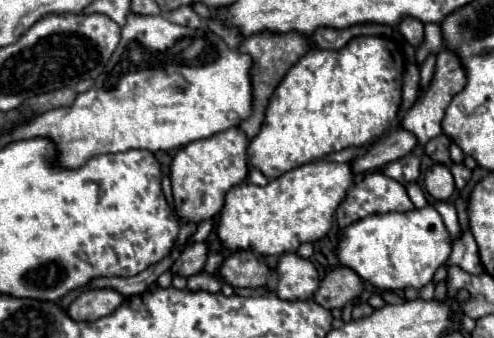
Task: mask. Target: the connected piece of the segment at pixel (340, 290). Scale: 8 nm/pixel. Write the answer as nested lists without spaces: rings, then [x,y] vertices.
[[[336,266],[330,270],[330,288],[328,280],[320,284],[314,294],[314,300],[324,308],[344,308],[350,300],[358,298],[364,290],[362,278],[348,266]]]

